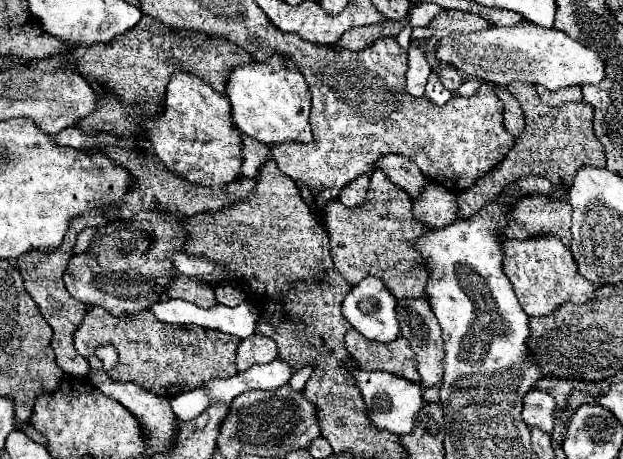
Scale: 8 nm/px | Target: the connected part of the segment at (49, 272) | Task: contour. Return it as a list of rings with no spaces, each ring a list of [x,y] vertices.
[[[92,210],[92,212],[86,212],[86,214],[80,214],[78,218],[74,218],[74,222],[70,224],[70,230],[66,232],[66,238],[60,246],[60,250],[56,250],[54,254],[38,254],[38,250],[32,250],[30,254],[24,254],[22,258],[18,258],[18,270],[24,278],[24,286],[28,290],[28,294],[34,298],[34,302],[38,304],[44,320],[52,326],[54,330],[54,336],[52,336],[52,350],[56,354],[56,362],[58,366],[66,372],[66,374],[72,374],[72,376],[88,376],[90,372],[90,364],[86,358],[82,358],[76,348],[74,348],[74,332],[76,328],[80,326],[84,314],[86,314],[86,304],[76,300],[74,296],[70,296],[70,292],[66,290],[64,286],[64,280],[62,280],[62,274],[68,266],[68,260],[72,258],[72,250],[74,250],[74,244],[76,244],[76,236],[88,228],[88,226],[102,226],[106,224],[106,218],[102,214],[98,214],[98,210]]]

